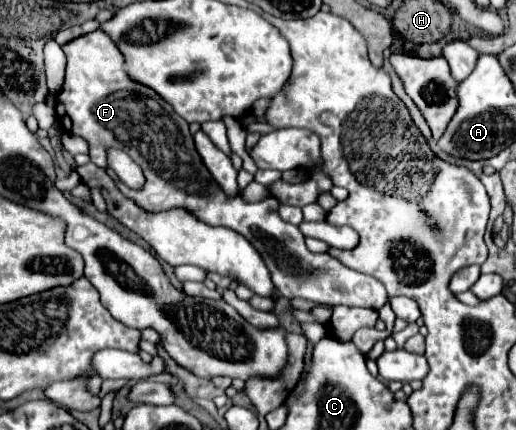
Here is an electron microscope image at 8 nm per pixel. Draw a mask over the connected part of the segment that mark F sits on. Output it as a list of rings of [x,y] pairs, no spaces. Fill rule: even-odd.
[[[101,29],[65,43],[63,53],[67,57],[67,71],[63,87],[57,93],[57,121],[67,133],[89,141],[91,161],[99,167],[105,167],[125,197],[153,213],[185,207],[207,225],[231,227],[233,231],[241,233],[259,251],[271,273],[275,289],[287,299],[301,297],[329,307],[349,305],[371,309],[381,309],[387,303],[387,291],[377,279],[345,267],[329,253],[309,251],[301,231],[279,217],[277,203],[271,207],[275,201],[273,197],[257,203],[245,203],[239,195],[227,199],[195,151],[187,121],[177,117],[171,105],[157,97],[157,93],[143,89],[143,85],[137,85],[135,81],[129,81],[123,71],[123,57],[119,49]],[[109,149],[125,151],[143,169],[147,183],[141,191],[133,191],[123,185],[113,169],[109,169]]]

